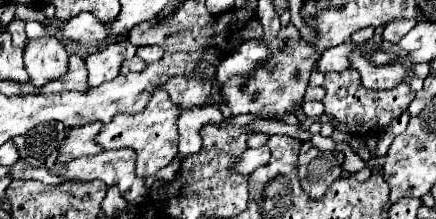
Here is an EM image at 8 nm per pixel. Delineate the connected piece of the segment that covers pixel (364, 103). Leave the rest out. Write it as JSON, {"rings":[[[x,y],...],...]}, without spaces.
{"rings":[[[348,68],[344,72],[328,72],[324,80],[324,88],[326,88],[326,96],[322,102],[326,106],[326,114],[332,114],[336,120],[346,122],[354,136],[366,136],[384,130],[390,124],[390,120],[398,118],[408,110],[410,102],[416,96],[406,82],[400,82],[390,90],[362,88],[362,82],[358,80],[358,72],[354,72],[354,68]]]}

